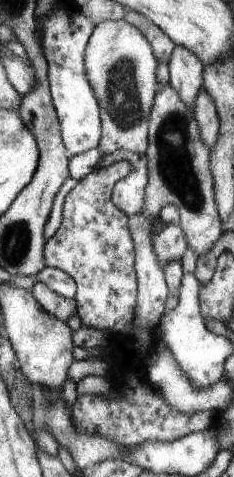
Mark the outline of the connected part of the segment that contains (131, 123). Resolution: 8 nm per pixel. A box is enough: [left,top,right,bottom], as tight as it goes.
[83,19,159,155]

